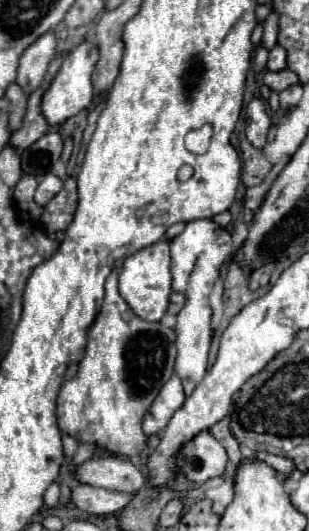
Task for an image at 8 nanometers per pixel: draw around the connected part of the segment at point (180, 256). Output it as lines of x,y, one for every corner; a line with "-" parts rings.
196,219
186,223
186,229
170,241
172,253
172,291
186,295
186,305
176,317
176,375
184,385
184,393
190,395
208,369
208,351
212,341
212,309
208,297
212,293
214,283
220,277
220,269
226,261
230,261
234,253
234,245
230,233
212,219

